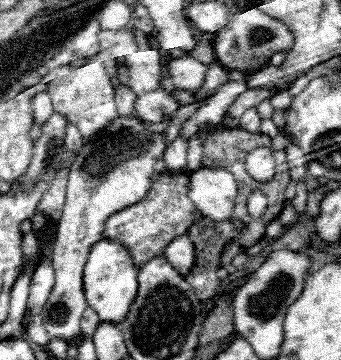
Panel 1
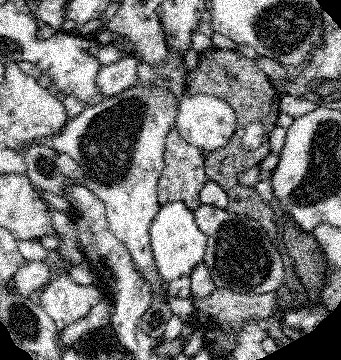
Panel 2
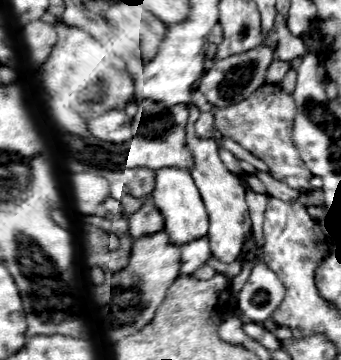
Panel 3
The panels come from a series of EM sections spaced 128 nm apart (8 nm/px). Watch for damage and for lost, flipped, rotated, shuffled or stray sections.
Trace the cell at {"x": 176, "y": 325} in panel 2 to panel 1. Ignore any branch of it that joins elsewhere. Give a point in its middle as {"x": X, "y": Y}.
{"x": 58, "y": 349}

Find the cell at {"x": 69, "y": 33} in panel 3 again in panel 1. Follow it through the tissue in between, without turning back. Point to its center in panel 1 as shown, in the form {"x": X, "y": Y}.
{"x": 213, "y": 17}

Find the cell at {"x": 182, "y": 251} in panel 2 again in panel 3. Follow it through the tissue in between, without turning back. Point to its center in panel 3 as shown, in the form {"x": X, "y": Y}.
{"x": 177, "y": 194}

